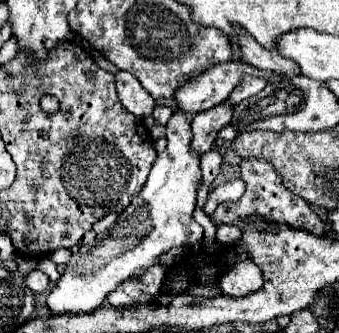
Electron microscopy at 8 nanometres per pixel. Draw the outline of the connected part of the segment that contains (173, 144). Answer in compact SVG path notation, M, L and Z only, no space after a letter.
M175 112L167 122L167 140L167 150L157 154L143 190L131 200L129 208L119 214L113 228L97 234L93 244L81 244L79 250L73 252L71 260L65 264L65 272L47 296L51 314L93 312L101 308L103 300L117 284L143 276L171 248L193 246L201 240L203 228L193 218L201 170L199 156L189 146L191 124L183 112Z

